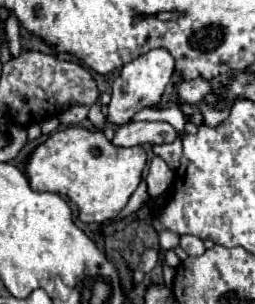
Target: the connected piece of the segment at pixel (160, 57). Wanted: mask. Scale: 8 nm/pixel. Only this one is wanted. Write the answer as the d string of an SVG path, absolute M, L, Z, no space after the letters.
M162 48L150 50L148 54L138 56L136 60L126 64L120 70L120 76L112 84L112 98L108 104L106 120L116 126L122 126L122 124L128 124L132 116L142 108L156 108L160 104L160 98L172 74L174 74L174 58L168 54L168 50L162 50Z

